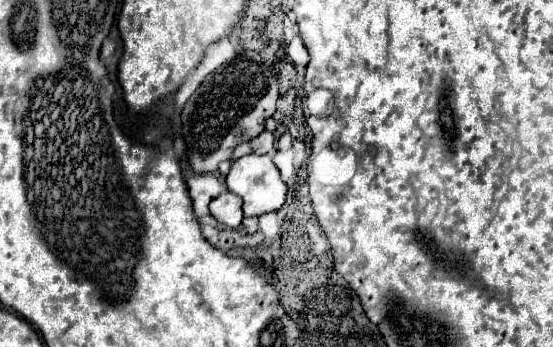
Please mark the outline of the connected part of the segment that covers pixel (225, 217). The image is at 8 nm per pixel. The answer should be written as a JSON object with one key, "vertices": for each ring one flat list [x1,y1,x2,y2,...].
{"vertices":[[223,193,219,197,215,197,211,203,209,203,209,209,211,209,211,215,221,223,221,225,227,225,231,229,237,229,241,225,241,219,243,219,243,211,241,211,241,197,233,195,233,193]]}

